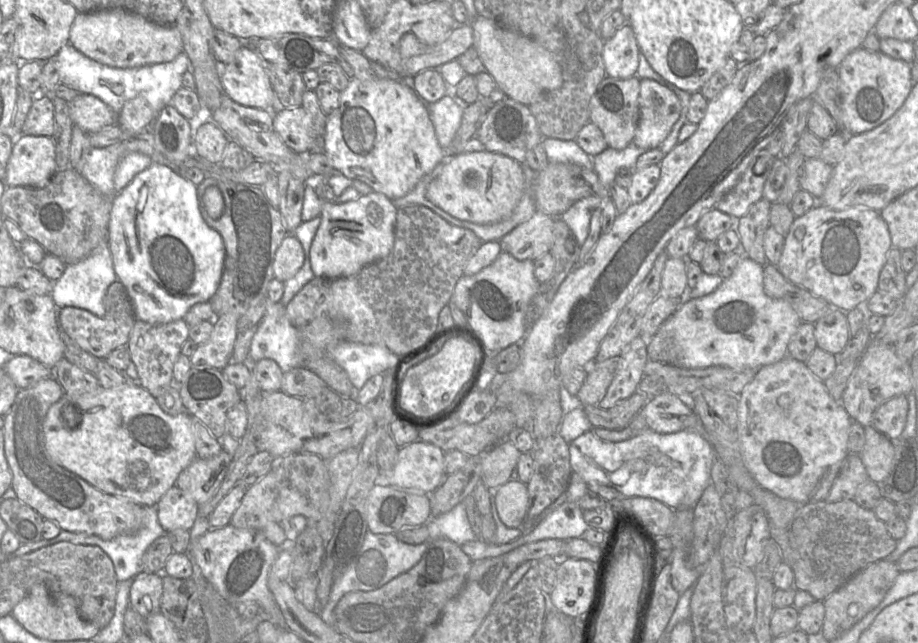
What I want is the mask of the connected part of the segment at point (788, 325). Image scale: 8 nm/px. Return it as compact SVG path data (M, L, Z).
M745 257L738 263L732 275L724 279L722 284L713 293L700 298L683 299L677 310L662 324L662 328L664 328L666 333L670 333L671 339L677 348L677 360L673 363L675 366L690 369L710 366L759 369L762 366L776 363L788 355L788 344L802 321L790 303L783 299L775 299L766 295L763 288L763 268L762 265Z

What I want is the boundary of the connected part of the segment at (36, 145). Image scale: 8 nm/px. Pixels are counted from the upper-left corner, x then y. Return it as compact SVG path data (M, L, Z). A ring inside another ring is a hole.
M18 134L7 163L6 186L43 188L57 172L52 137Z

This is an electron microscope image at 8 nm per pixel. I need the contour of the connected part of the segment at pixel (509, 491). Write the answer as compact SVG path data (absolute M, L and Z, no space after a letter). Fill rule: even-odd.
M509 480L508 482L501 485L497 489L490 489L490 490L495 490L495 503L501 521L509 528L521 528L526 520L528 510L529 494L527 484L524 484L520 480Z

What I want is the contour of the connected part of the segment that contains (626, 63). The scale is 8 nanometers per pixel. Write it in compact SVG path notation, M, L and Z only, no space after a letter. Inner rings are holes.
M628 23L618 28L612 37L604 40L602 58L606 76L627 79L635 76L639 65L639 47Z

